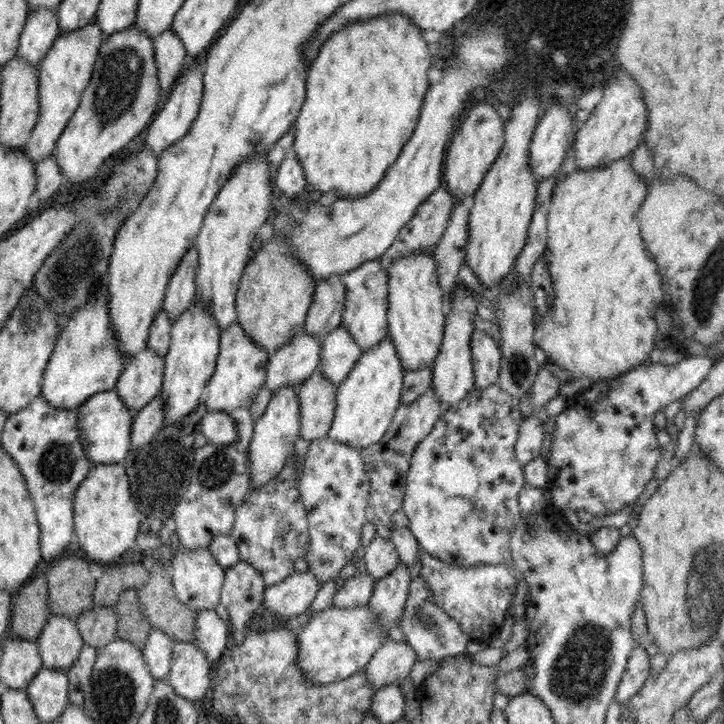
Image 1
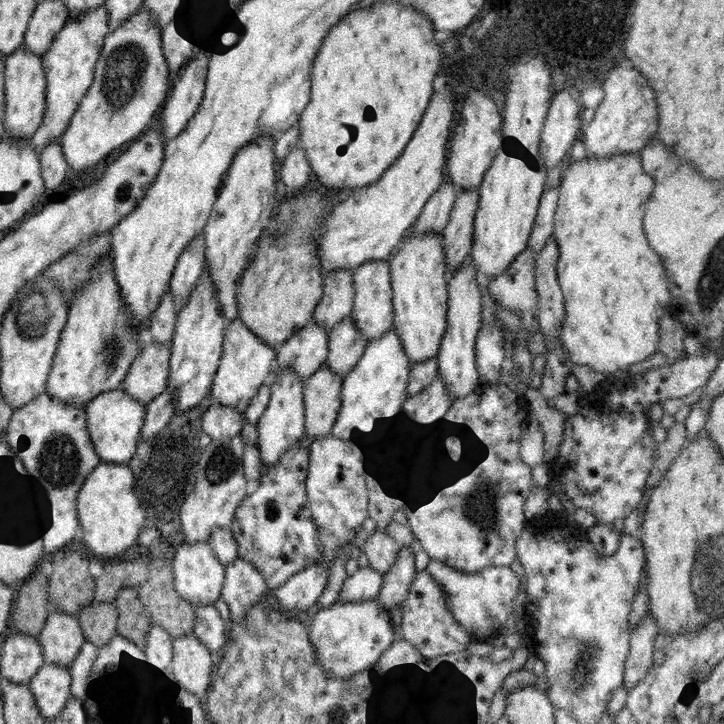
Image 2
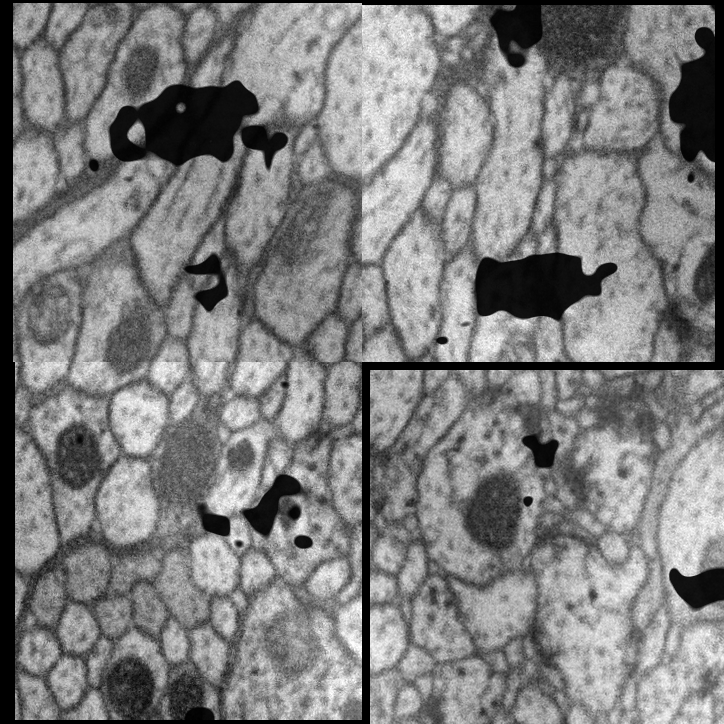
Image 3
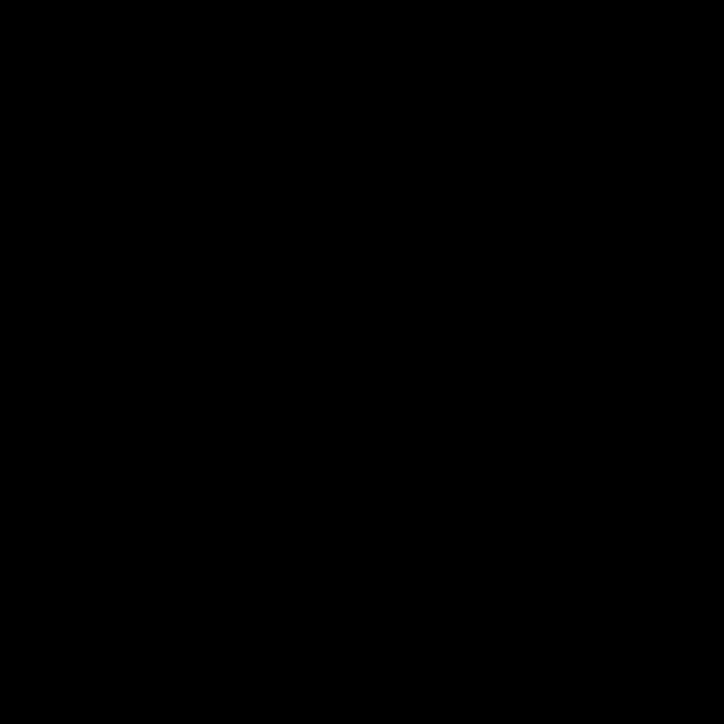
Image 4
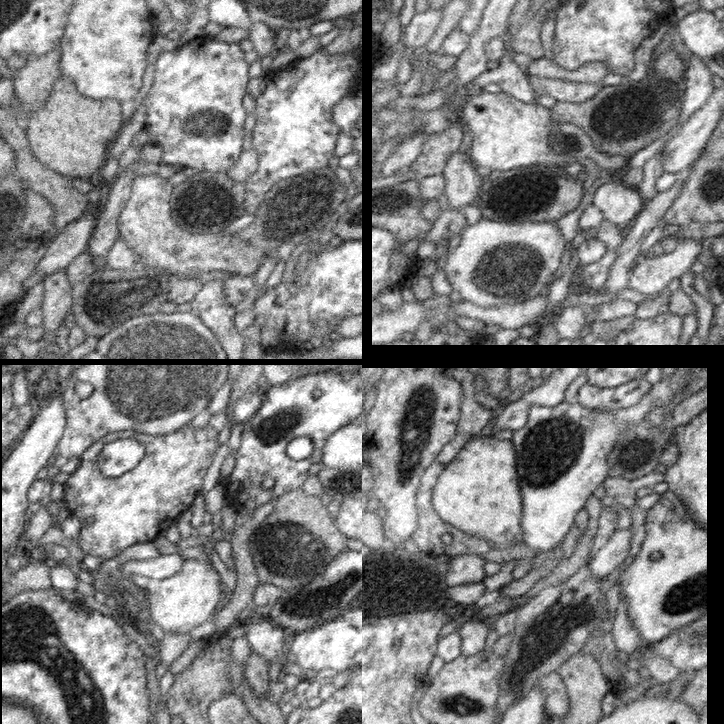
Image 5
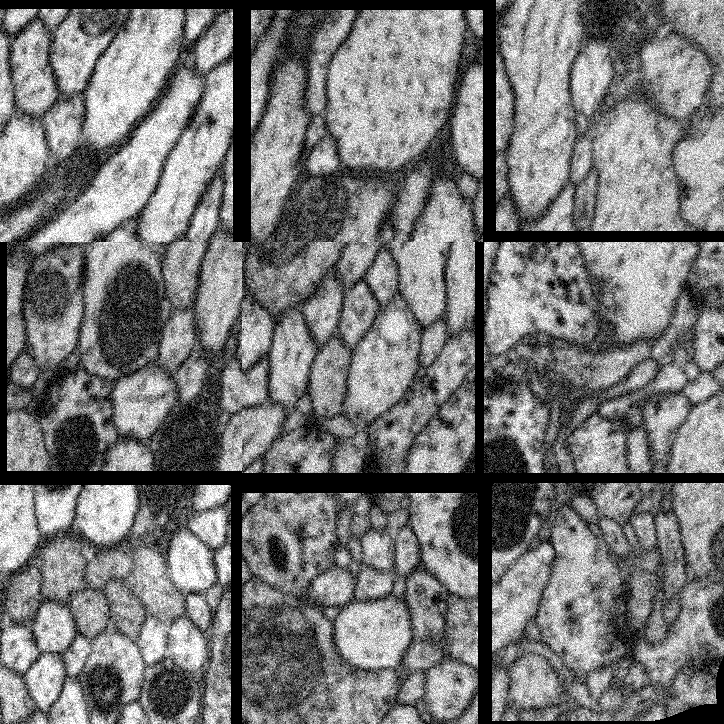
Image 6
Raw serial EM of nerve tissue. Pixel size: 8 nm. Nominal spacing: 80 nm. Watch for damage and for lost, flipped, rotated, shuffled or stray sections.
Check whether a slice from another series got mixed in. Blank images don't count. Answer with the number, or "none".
5

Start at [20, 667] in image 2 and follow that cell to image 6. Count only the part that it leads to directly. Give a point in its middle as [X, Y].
[17, 650]

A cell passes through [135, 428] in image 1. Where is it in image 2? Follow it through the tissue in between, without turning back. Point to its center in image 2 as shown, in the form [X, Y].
[158, 413]

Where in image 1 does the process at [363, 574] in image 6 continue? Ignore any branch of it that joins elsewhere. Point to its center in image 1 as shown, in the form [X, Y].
[357, 592]

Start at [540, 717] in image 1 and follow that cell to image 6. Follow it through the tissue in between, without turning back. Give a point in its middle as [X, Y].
[534, 685]

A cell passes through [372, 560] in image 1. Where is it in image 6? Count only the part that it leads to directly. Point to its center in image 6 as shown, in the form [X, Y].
[379, 547]

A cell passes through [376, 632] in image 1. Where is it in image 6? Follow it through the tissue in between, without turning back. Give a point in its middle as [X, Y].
[375, 634]

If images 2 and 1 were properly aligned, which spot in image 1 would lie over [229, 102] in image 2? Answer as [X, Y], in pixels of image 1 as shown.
[229, 102]

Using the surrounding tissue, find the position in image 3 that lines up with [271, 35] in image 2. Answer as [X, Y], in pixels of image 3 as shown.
[283, 37]

